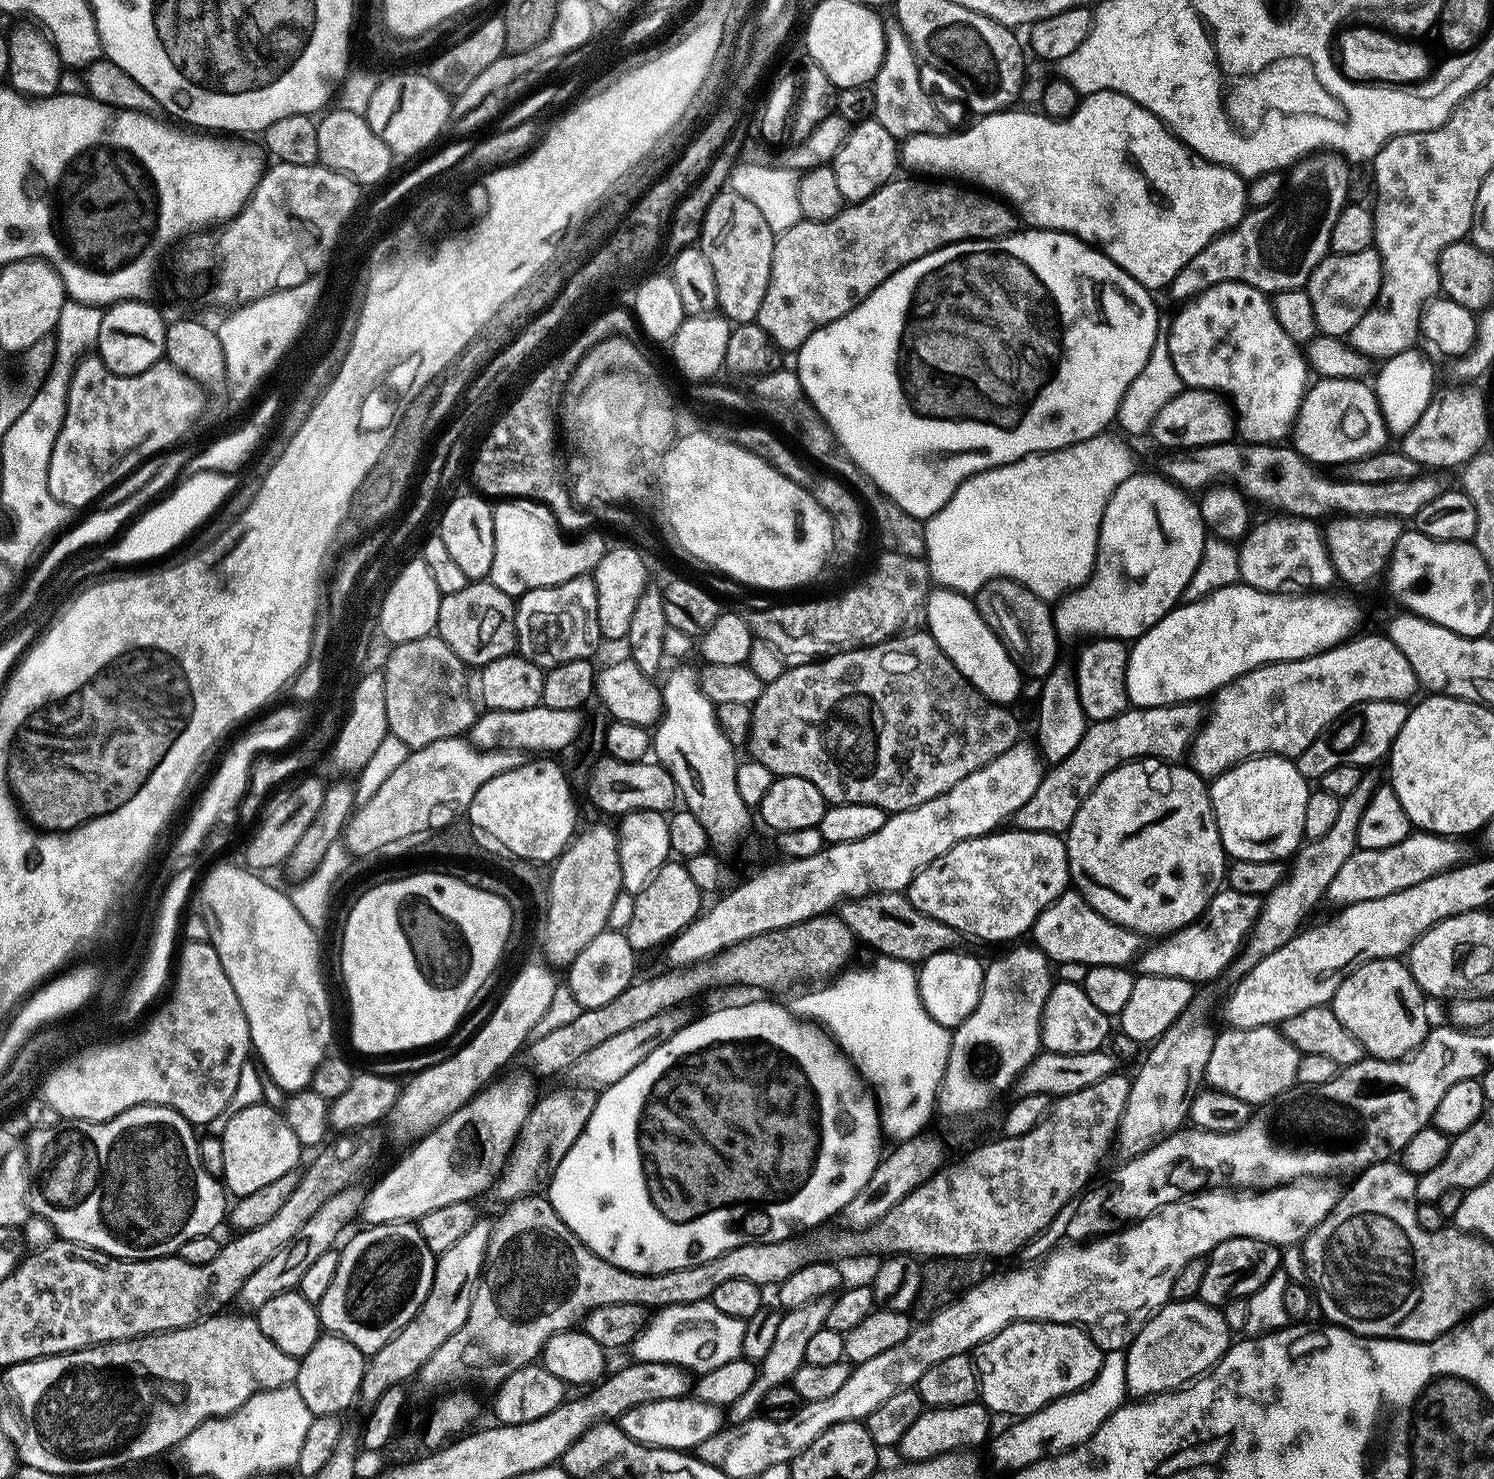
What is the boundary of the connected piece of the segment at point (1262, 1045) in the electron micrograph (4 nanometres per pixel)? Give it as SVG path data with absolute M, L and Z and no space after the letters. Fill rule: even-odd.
M1229 1027L1227 1031L1217 1035L1204 1070L1204 1080L1212 1083L1209 1085L1215 1091L1225 1092L1234 1098L1242 1098L1247 1104L1259 1106L1289 1091L1296 1084L1301 1053L1284 1037L1279 1027Z

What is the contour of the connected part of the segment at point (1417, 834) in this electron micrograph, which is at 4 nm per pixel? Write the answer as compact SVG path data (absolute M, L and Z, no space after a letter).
M1416 830L1402 842L1382 850L1355 850L1334 875L1327 889L1327 899L1332 899L1336 906L1343 906L1370 902L1370 898L1386 898L1386 894L1398 894L1398 890L1410 890L1410 886L1418 886L1418 882L1426 882L1426 878L1434 878L1457 867L1465 859L1464 848L1460 844L1463 843L1451 836Z

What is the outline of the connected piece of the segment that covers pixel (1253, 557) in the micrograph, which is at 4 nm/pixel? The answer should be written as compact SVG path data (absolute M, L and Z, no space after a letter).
M1276 514L1273 520L1253 523L1248 535L1239 545L1239 579L1251 588L1263 592L1280 592L1283 584L1297 584L1300 590L1328 590L1332 580L1337 579L1336 567L1328 553L1326 536L1308 518Z

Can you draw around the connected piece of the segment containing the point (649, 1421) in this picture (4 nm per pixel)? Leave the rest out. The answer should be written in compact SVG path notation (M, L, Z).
M681 1398L638 1406L620 1416L618 1427L631 1440L637 1440L639 1444L646 1444L649 1448L696 1450L702 1442L706 1442L706 1438L721 1430L720 1416L722 1420L722 1412L717 1405L704 1404L695 1398Z

